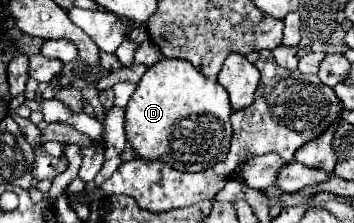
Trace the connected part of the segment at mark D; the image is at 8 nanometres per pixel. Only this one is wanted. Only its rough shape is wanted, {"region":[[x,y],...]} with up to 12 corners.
{"region":[[185,59],[147,67],[125,109],[141,159],[205,171],[233,135],[227,91]]}

